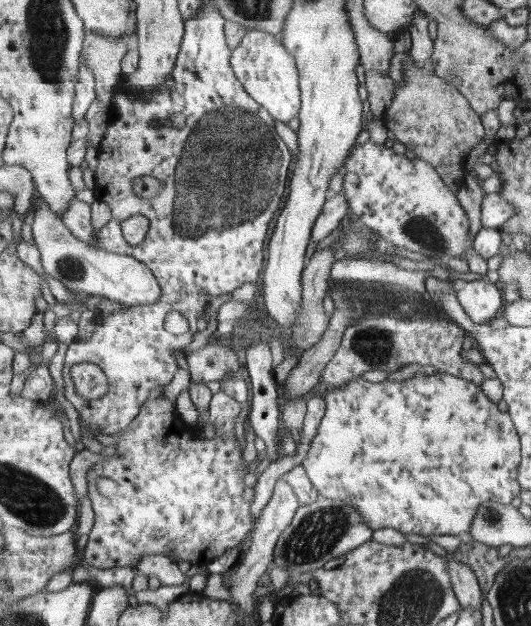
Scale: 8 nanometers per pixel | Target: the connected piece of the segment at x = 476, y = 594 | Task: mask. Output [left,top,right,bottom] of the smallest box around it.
[445,553,486,609]

